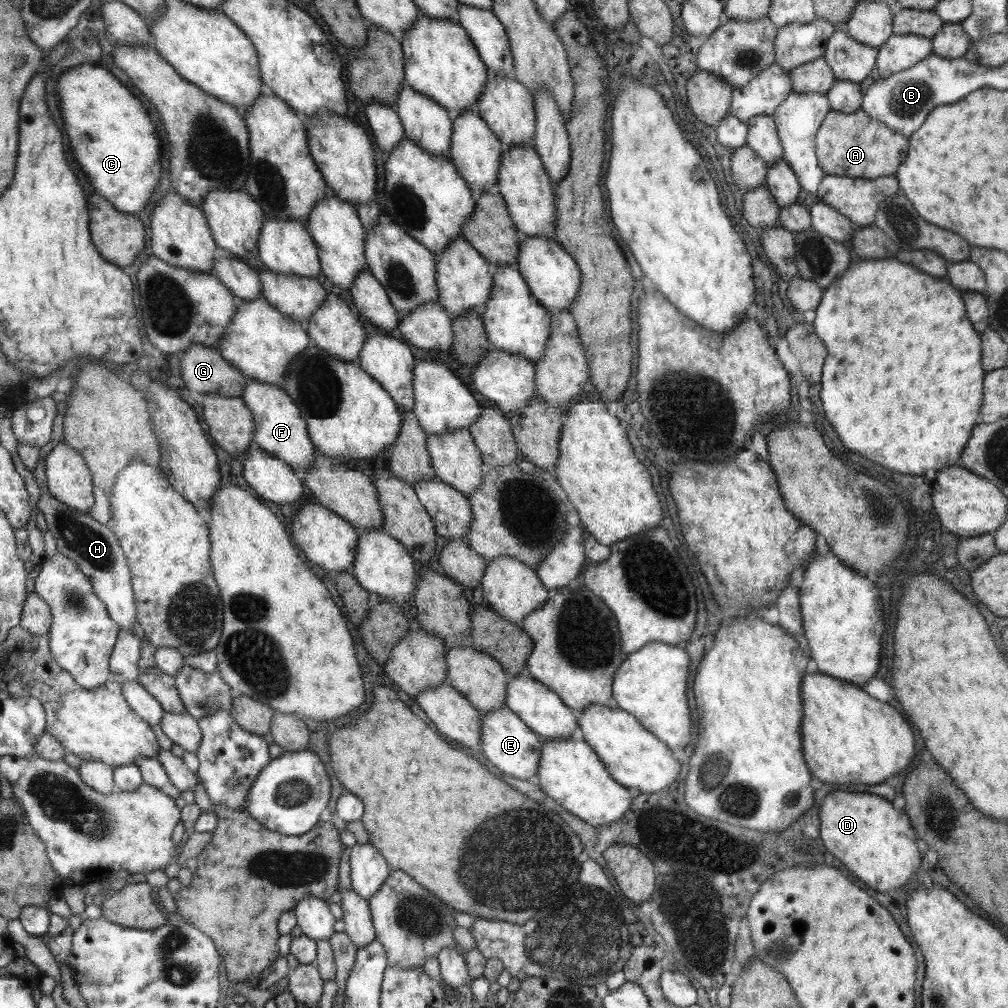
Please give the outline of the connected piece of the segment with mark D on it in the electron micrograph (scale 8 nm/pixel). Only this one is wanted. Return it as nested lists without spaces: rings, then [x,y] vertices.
[[[836,790],[819,806],[819,836],[829,856],[843,863],[855,878],[877,890],[889,892],[909,880],[919,866],[915,836],[903,809],[893,810],[881,796]]]

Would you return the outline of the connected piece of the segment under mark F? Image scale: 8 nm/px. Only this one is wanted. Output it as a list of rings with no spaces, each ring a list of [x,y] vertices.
[[[248,379],[240,400],[250,410],[254,420],[253,446],[269,456],[286,461],[291,468],[295,468],[295,472],[299,472],[299,476],[305,477],[315,460],[315,450],[309,441],[305,422],[301,420],[301,414],[290,396],[280,387]]]

